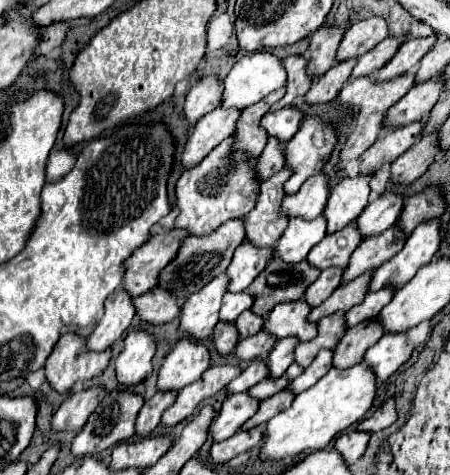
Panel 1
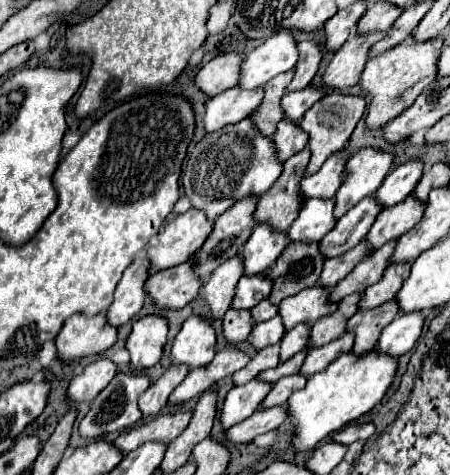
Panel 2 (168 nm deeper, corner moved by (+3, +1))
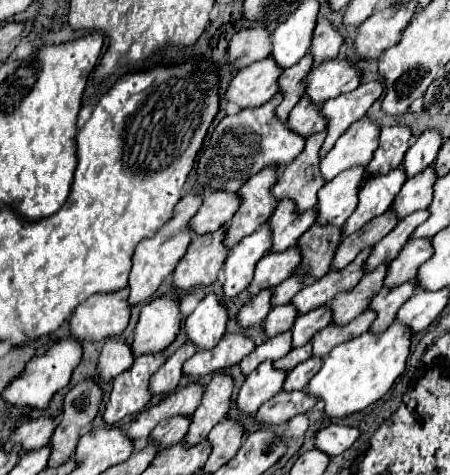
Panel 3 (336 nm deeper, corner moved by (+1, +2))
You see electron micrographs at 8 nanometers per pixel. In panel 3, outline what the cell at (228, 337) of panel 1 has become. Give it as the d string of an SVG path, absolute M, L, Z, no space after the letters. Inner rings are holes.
M263 290L261 294L257 294L249 304L245 304L239 314L237 314L237 324L241 328L251 328L253 324L261 324L265 320L265 316L271 310L271 290Z

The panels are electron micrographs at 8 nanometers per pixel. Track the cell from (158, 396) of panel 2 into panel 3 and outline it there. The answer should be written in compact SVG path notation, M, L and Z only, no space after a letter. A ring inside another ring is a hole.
M183 344L153 376L151 376L151 384L149 384L149 392L151 396L167 396L171 394L179 380L181 380L181 368L183 364L197 352L197 348L193 344Z

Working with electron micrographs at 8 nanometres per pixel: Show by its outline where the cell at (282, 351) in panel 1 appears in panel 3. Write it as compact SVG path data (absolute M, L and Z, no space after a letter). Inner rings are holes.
M321 306L321 310L311 310L309 314L299 314L291 328L293 332L293 348L305 346L317 332L321 332L331 318L329 306Z

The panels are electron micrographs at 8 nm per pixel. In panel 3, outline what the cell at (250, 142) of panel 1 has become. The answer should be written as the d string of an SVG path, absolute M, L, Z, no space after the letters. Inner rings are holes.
M311 54L303 56L295 66L291 66L289 70L283 70L283 74L279 76L277 84L279 84L279 92L281 92L283 100L277 106L275 116L281 122L287 120L293 106L301 100L301 78L305 78L305 74L309 74L309 70L311 70Z

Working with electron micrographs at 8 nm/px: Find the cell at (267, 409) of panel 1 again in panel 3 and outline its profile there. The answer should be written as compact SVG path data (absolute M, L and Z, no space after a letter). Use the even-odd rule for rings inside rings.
M309 358L307 362L301 362L299 366L295 366L291 372L287 372L287 378L285 378L283 390L287 390L287 392L303 390L303 388L307 386L307 382L319 372L321 364L323 364L323 362L317 360L317 358Z

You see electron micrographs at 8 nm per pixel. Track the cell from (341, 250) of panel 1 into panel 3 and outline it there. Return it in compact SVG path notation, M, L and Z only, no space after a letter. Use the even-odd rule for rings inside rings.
M403 166L391 170L385 176L377 176L377 178L369 178L367 184L359 190L359 204L353 210L353 214L347 218L347 222L341 228L341 236L351 236L353 232L357 232L363 224L367 224L369 220L377 218L377 214L383 214L389 210L395 194L401 190L401 186L405 184L405 172Z

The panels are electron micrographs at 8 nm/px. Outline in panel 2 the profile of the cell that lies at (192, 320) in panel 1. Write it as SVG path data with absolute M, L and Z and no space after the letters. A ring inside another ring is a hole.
M235 255L233 259L227 259L227 263L217 267L209 275L207 283L203 285L201 297L207 301L213 319L223 317L225 311L231 307L231 301L235 297L235 287L241 275L243 275L243 261L239 255Z

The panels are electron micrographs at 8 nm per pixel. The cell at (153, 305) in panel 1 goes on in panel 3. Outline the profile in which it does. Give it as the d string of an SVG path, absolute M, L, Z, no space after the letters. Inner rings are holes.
M219 228L213 234L193 238L185 256L173 270L173 286L177 290L191 292L197 286L209 286L215 282L227 258L223 238L225 238L223 228Z

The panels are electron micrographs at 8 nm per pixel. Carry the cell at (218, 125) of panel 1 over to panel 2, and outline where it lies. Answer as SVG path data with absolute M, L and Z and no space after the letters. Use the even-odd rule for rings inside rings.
M231 87L215 95L207 103L205 131L213 133L229 123L239 123L241 119L249 117L255 111L255 107L259 107L261 99L263 99L263 87L255 91L243 91L239 87Z

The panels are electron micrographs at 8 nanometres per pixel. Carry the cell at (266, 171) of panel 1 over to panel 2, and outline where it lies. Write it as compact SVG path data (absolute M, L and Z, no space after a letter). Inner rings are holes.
M283 119L277 125L277 131L273 135L273 141L277 145L277 153L281 161L287 161L289 157L293 157L297 151L301 151L307 145L307 133L301 131L297 127L297 123L291 123L287 119Z

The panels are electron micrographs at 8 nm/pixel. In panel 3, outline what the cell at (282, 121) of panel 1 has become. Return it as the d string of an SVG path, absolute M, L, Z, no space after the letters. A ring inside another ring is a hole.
M333 58L313 68L305 80L305 96L313 104L323 104L329 98L337 98L347 94L359 86L359 70L351 66L347 60Z

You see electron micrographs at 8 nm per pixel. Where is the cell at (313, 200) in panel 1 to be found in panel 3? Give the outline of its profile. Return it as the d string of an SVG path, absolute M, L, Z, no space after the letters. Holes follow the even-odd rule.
M361 118L353 124L331 148L331 152L321 160L321 174L325 182L333 180L337 174L353 168L367 166L379 144L379 126Z

